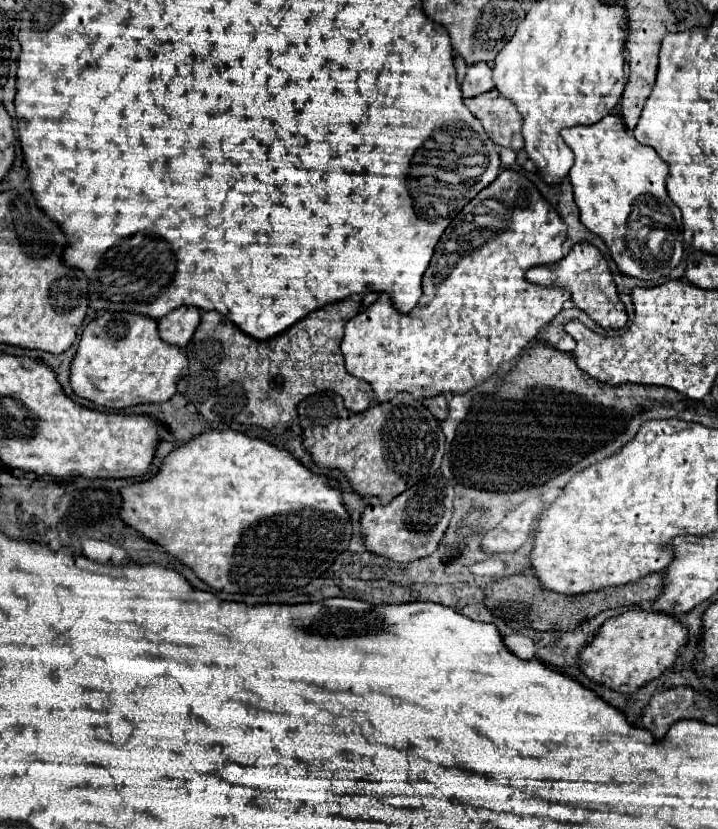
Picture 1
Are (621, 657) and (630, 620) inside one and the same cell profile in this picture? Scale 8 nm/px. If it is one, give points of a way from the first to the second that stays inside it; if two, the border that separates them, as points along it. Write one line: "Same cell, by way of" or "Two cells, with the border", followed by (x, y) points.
Same cell, by way of (623, 637)

